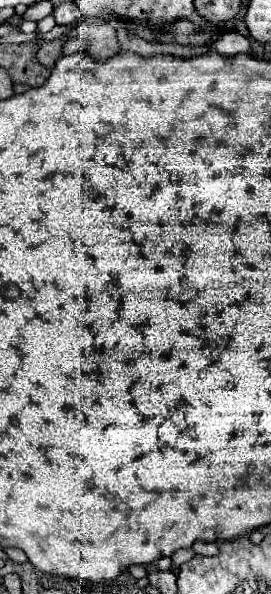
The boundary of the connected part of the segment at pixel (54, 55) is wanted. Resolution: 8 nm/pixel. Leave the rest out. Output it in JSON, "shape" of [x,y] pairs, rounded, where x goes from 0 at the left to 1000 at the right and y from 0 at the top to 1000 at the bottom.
{"shape":[[[218,67],[210,74],[159,74],[159,77],[137,84],[144,108],[188,114],[188,111],[203,108],[203,101],[218,98],[218,91],[225,91],[225,71],[232,71],[232,67]]]}

